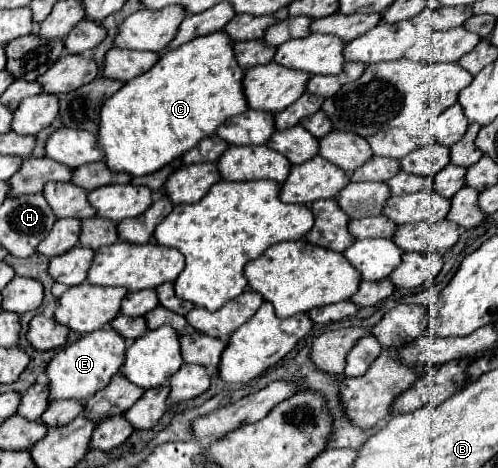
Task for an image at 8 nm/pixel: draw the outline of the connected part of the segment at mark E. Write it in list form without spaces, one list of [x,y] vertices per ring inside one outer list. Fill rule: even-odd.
[[[102,328],[92,334],[84,334],[74,344],[60,348],[46,368],[50,402],[54,400],[86,402],[88,398],[92,398],[98,390],[108,386],[110,378],[120,370],[120,366],[124,364],[124,352],[126,340],[122,340],[112,328]]]

